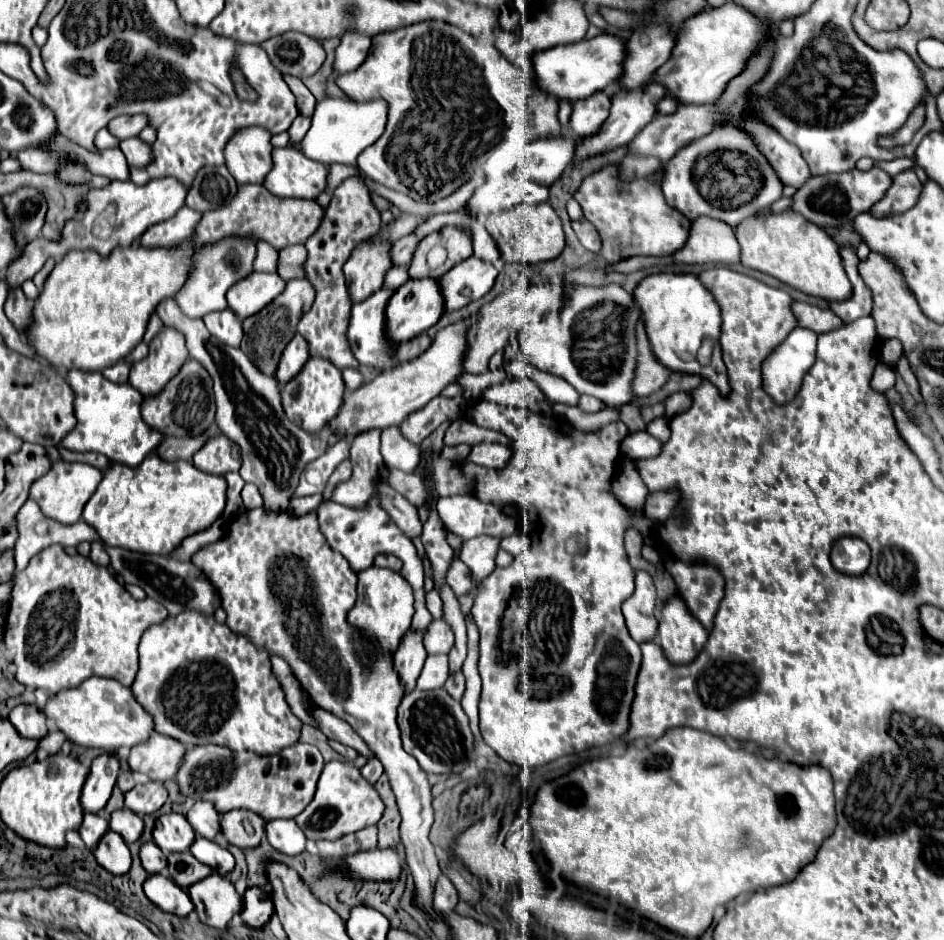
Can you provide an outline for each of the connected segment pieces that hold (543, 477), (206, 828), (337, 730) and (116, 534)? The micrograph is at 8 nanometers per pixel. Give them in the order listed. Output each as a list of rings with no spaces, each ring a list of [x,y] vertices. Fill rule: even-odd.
[[[485,399],[469,404],[465,415],[468,421],[475,421],[479,427],[495,429],[511,437],[513,457],[509,459],[507,467],[489,469],[468,460],[463,461],[459,467],[459,463],[441,455],[440,445],[437,444],[440,436],[437,428],[421,444],[422,451],[435,451],[435,455],[421,458],[417,473],[420,476],[429,475],[435,481],[438,495],[448,497],[473,493],[487,503],[517,503],[525,509],[535,509],[539,517],[539,543],[517,555],[509,567],[495,567],[495,571],[487,579],[483,579],[471,609],[481,635],[481,735],[485,743],[491,745],[495,753],[505,761],[521,767],[537,767],[563,755],[611,743],[629,727],[627,719],[633,695],[625,695],[619,701],[621,705],[617,707],[617,711],[603,713],[597,705],[597,693],[633,693],[641,663],[641,651],[627,633],[621,613],[621,603],[633,593],[635,577],[635,571],[627,561],[627,553],[623,553],[623,533],[627,527],[642,530],[646,543],[652,544],[657,524],[647,519],[644,512],[631,517],[611,493],[609,481],[619,457],[619,443],[623,435],[627,435],[625,423],[615,421],[595,433],[583,433],[569,421],[547,421],[547,417],[537,413],[527,415],[527,409],[503,407]]]
[[[197,801],[187,813],[187,821],[201,837],[213,839],[219,833],[219,813],[207,801]]]
[[[317,705],[311,707],[311,713],[315,713],[315,719],[319,721],[319,729],[329,737],[329,739],[335,739],[343,745],[349,745],[353,749],[357,749],[361,755],[365,757],[375,757],[367,745],[363,743],[361,737],[355,735],[355,731],[351,729],[351,725],[347,725],[345,721],[341,721],[339,717],[335,717],[333,713],[327,713],[325,709],[319,709]]]
[[[155,451],[149,453],[149,457],[137,467],[137,469],[131,469],[127,465],[119,465],[119,463],[111,463],[105,471],[103,471],[103,481],[99,483],[97,491],[93,493],[93,497],[87,501],[85,509],[83,509],[83,519],[99,533],[99,537],[111,545],[111,547],[123,547],[123,549],[129,549],[129,551],[137,551],[137,553],[155,553],[155,555],[169,555],[185,537],[201,531],[201,529],[207,529],[221,513],[223,513],[223,507],[225,507],[225,477],[219,477],[219,475],[209,475],[209,473],[203,473],[199,471],[191,461],[165,461],[161,459]]]

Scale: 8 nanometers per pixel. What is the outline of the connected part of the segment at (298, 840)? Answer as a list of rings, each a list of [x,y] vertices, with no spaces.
[[[275,819],[275,821],[269,821],[265,825],[265,833],[267,833],[267,839],[269,843],[287,853],[287,855],[297,855],[305,849],[305,843],[307,843],[307,837],[305,833],[299,829],[299,825],[293,821],[293,819]]]

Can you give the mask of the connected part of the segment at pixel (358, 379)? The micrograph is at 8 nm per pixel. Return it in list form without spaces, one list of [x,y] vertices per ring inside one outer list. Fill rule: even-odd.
[[[343,369],[343,381],[345,381],[347,391],[355,391],[359,389],[359,385],[363,385],[365,375],[359,369]]]

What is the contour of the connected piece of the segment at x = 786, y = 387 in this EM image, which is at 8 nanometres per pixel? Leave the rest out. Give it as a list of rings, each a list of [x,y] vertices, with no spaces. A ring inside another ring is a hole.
[[[795,327],[762,364],[763,389],[773,397],[778,404],[785,404],[797,395],[797,389],[809,371],[809,367],[815,361],[815,345],[817,345],[817,333],[811,329]]]

